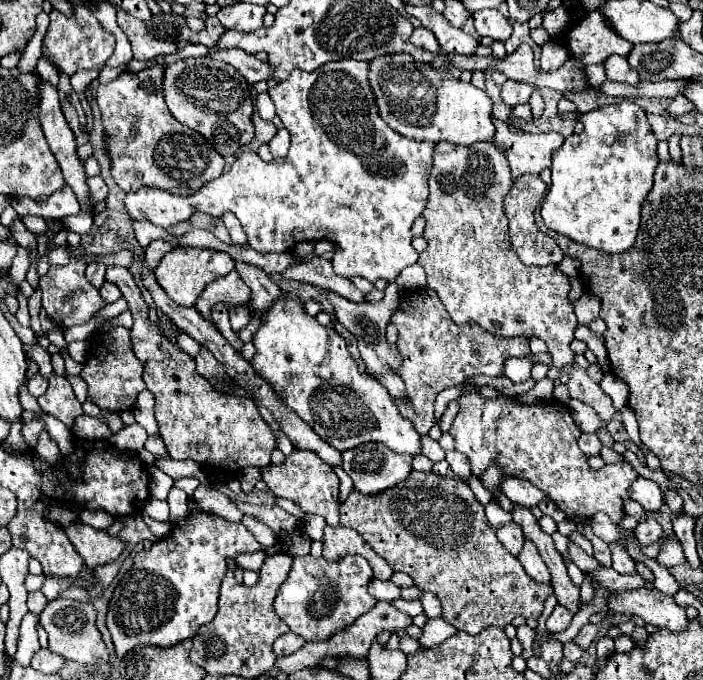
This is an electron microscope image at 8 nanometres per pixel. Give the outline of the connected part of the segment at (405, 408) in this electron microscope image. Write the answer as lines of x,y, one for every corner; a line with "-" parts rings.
430,288
406,292
400,310
392,316
392,324
398,328
396,348
402,356
398,374
406,384
408,398
406,402
396,400
396,406
420,434
428,434
428,430
434,426
434,400
440,390
462,384
466,378
476,374
502,376
502,364
506,358
530,356
528,340
522,336
496,338
478,324
456,326

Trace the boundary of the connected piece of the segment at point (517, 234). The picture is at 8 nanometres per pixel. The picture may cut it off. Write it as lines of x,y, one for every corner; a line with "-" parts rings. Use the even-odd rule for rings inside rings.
524,174
520,178
514,180
512,190
508,190
506,198
504,198
504,212
508,214
508,222
510,222
510,240
512,246
518,254
518,258
528,264
528,266
548,266
548,264
560,264
564,258
564,252
560,250
560,246
546,236
534,222
534,210
542,198
542,194
546,192
546,184
540,180
540,176
536,174

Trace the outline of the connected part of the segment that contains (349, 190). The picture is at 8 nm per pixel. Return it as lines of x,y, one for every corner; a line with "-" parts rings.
344,58
340,62
328,62
324,66
320,66
320,70
314,70
314,72
302,72
302,70
292,70
292,74
288,74
286,80
282,80
280,84
272,86
268,90
274,106
276,106
276,114
280,116
280,120
284,122
284,128
290,132
290,150
286,158
282,160
272,160
270,164
262,162
260,156
256,152
244,152
240,154
232,168
228,172
224,172
222,176
210,180
208,184
204,184
198,192
194,192
192,196
174,196
174,194
168,194
166,190
160,190
160,188
154,188
154,186
144,186
136,192
128,192
126,194
126,210
128,210
128,216
130,218
136,218
136,220
150,220
152,224
160,226
160,228
168,228
172,224
178,224
178,222
186,222
194,212
206,212
214,218
222,218
224,212
232,212
244,232
248,234
248,240
250,240
250,246
262,254
268,254
268,252
284,252
284,250
290,250
294,248
298,242
318,242
318,240
330,240
334,242
338,249
335,251
332,258
332,265
336,274
340,276
346,276
346,278
354,278
354,276
362,276
370,282
376,282
378,278
384,278
384,280
396,280
396,276
410,264
416,264
418,262
418,252
412,248
412,234
410,234
410,228
412,228
412,222
424,212
426,208
426,202
428,202
428,176
430,176
430,170
432,170
432,150
434,150
434,144
432,142
418,142
418,140
410,140
406,136
400,136
398,132
394,132
378,114
378,106
374,102
374,96
372,96
372,90
368,86
368,62
358,62
358,60
352,60
352,58

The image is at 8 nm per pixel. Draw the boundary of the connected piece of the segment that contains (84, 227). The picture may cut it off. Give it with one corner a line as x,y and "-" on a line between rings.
80,210
80,214
64,218
62,224
64,224
68,230
72,230
72,232
78,232
78,234
90,234
90,230
92,230
92,214

